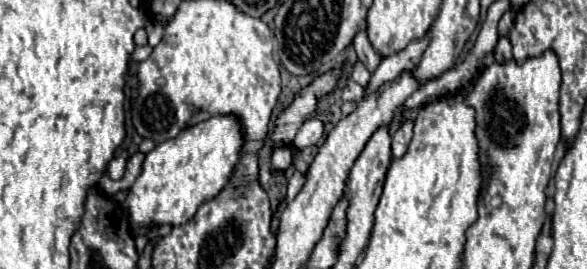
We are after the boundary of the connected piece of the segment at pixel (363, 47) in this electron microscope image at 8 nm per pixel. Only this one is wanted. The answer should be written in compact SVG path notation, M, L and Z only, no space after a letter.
M358 32L356 38L354 38L354 42L352 42L352 46L354 46L356 54L358 54L358 60L360 60L360 62L366 66L366 70L372 74L372 72L378 68L378 64L380 64L382 58L380 58L380 54L372 48L372 44L370 44L366 32Z

